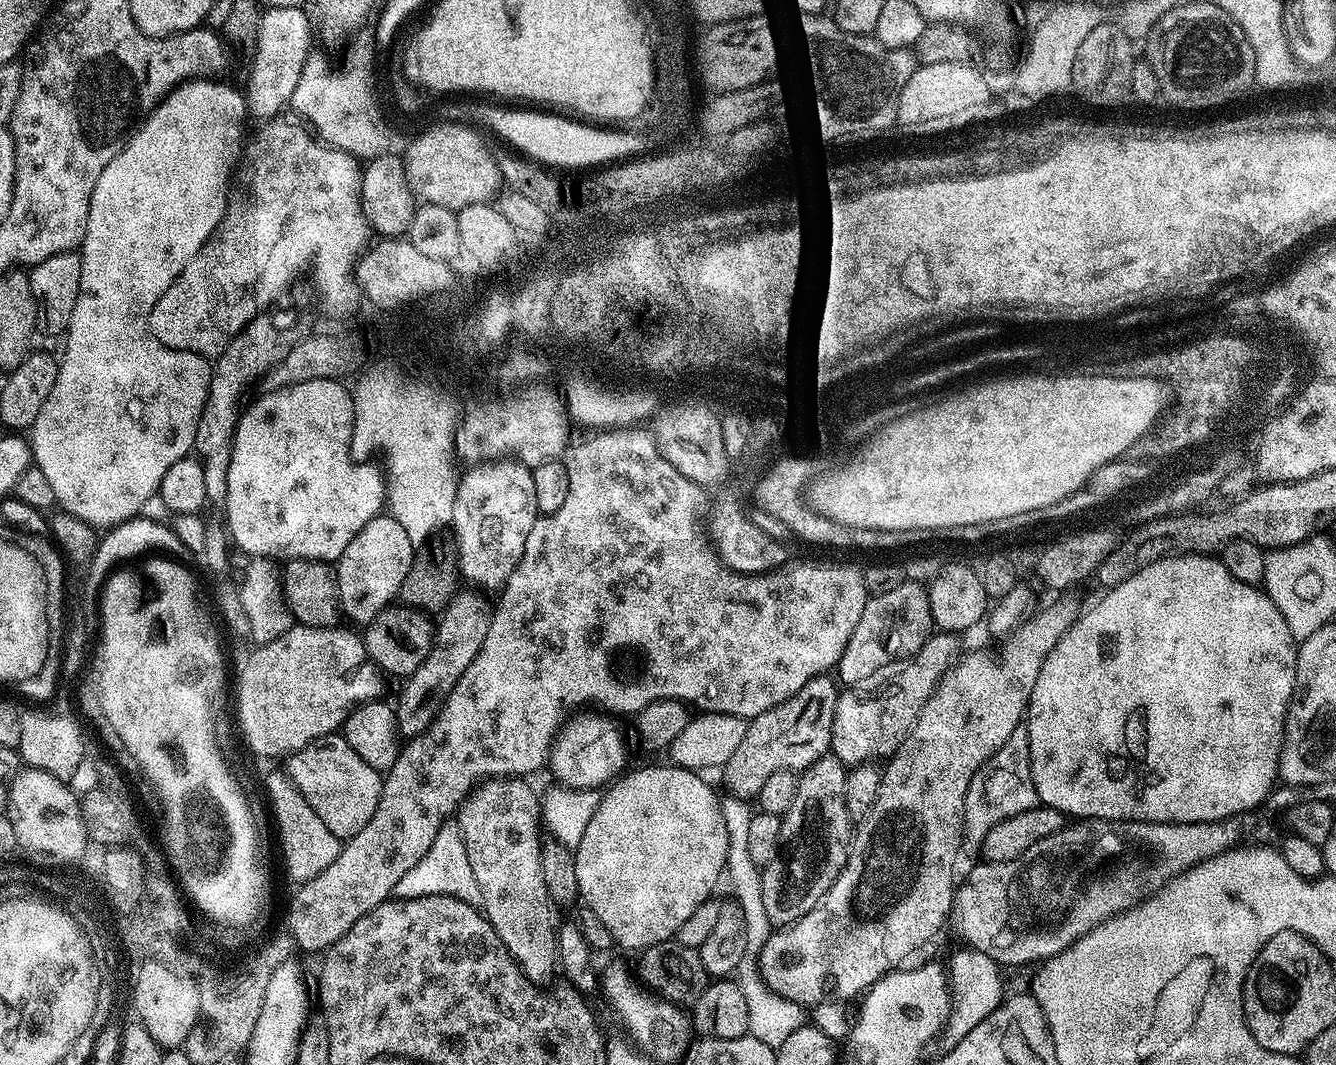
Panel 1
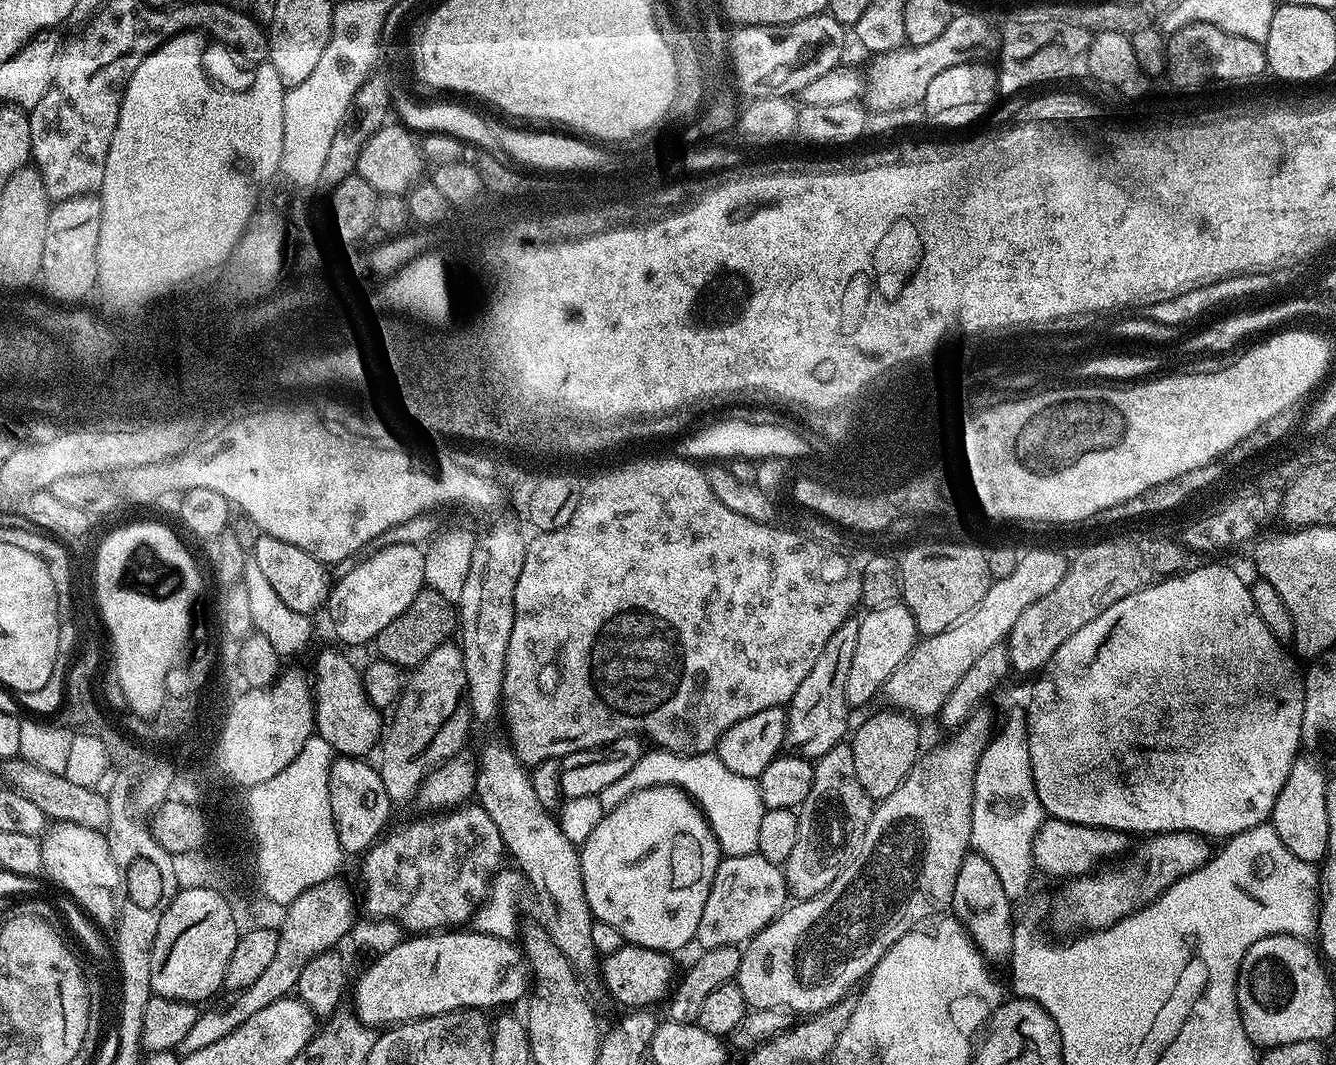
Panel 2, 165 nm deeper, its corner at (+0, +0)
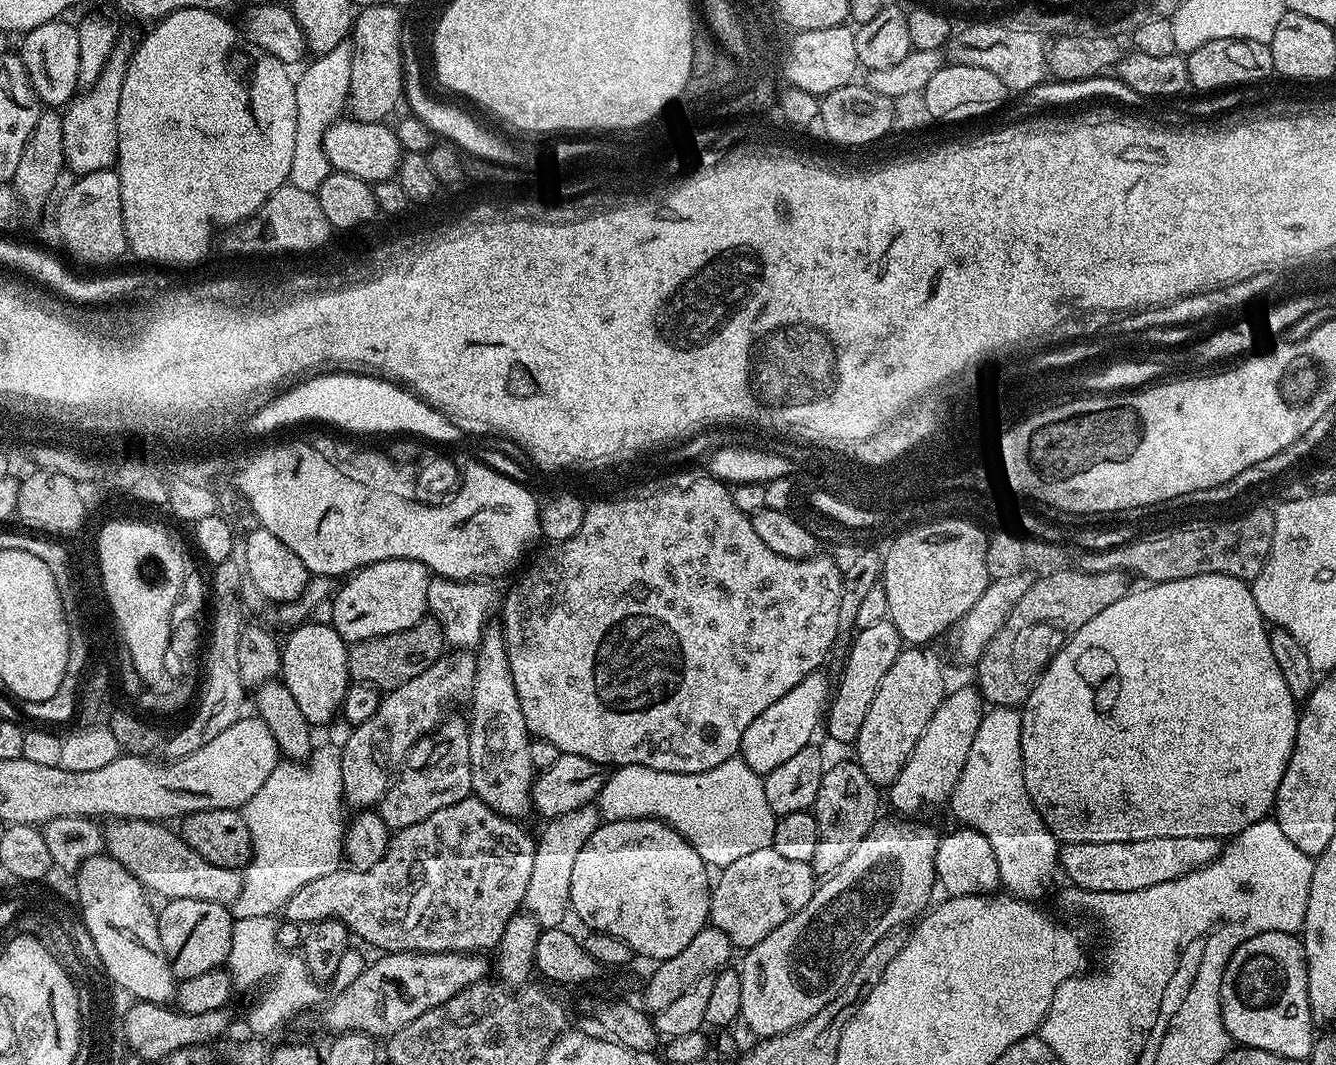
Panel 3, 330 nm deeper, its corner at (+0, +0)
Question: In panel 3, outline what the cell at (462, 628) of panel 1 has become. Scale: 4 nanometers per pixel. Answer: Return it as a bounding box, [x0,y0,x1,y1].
[378,715,473,830]

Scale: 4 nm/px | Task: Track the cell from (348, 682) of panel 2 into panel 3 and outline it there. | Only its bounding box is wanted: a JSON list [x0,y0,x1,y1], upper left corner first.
[279,622,349,726]

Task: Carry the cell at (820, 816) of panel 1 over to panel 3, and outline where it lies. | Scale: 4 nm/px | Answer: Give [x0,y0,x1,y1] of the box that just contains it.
[810,764,882,878]

